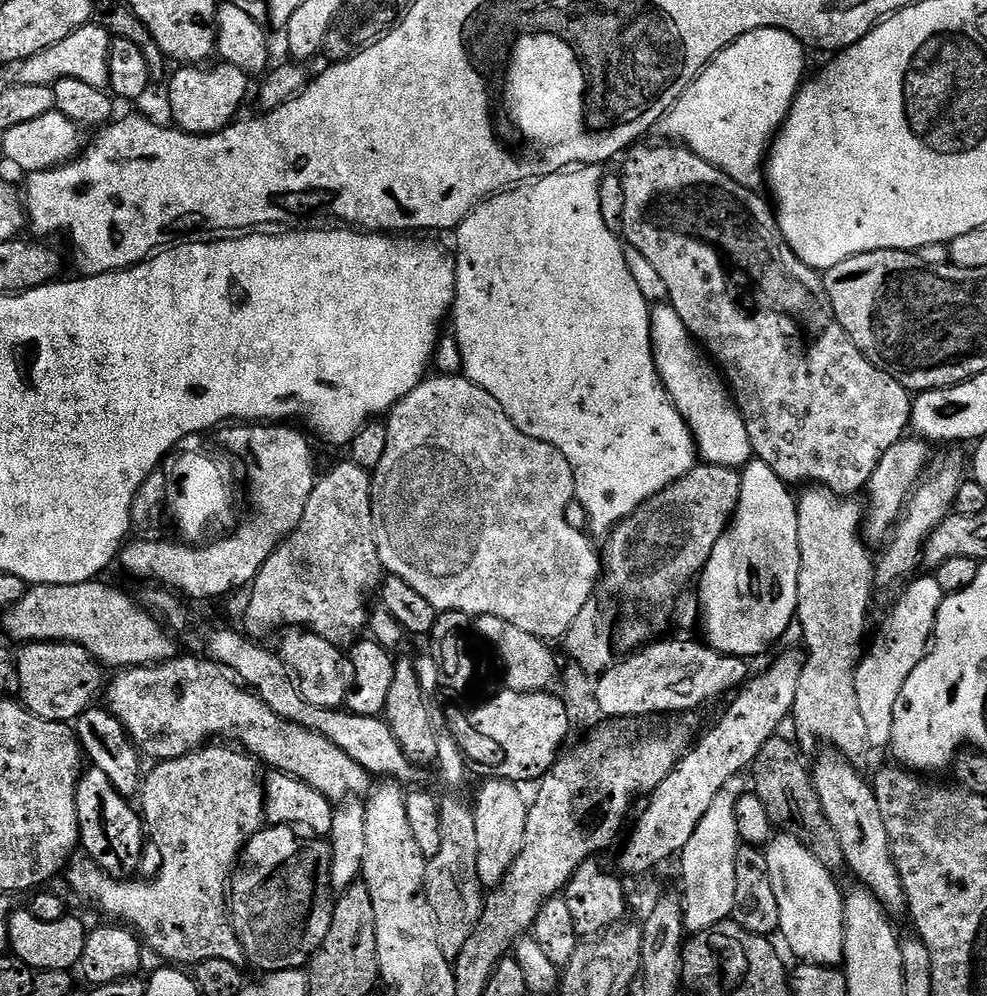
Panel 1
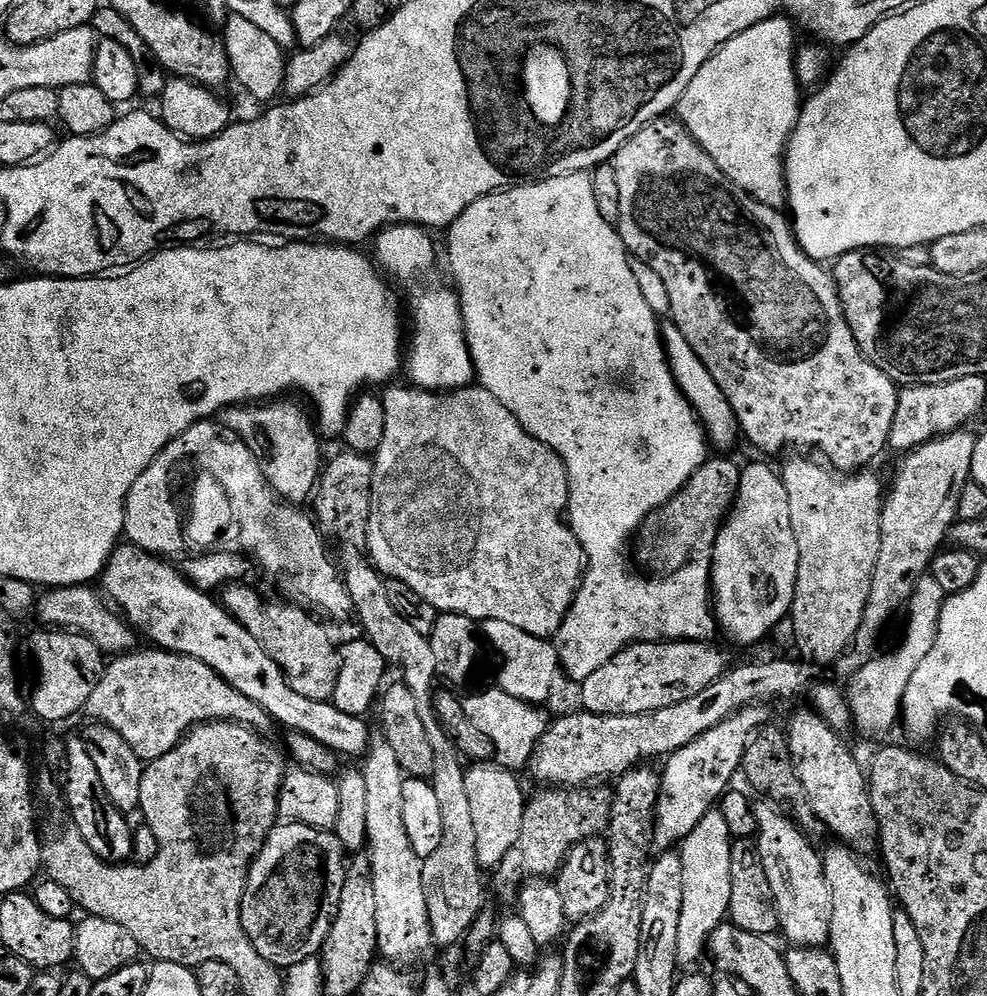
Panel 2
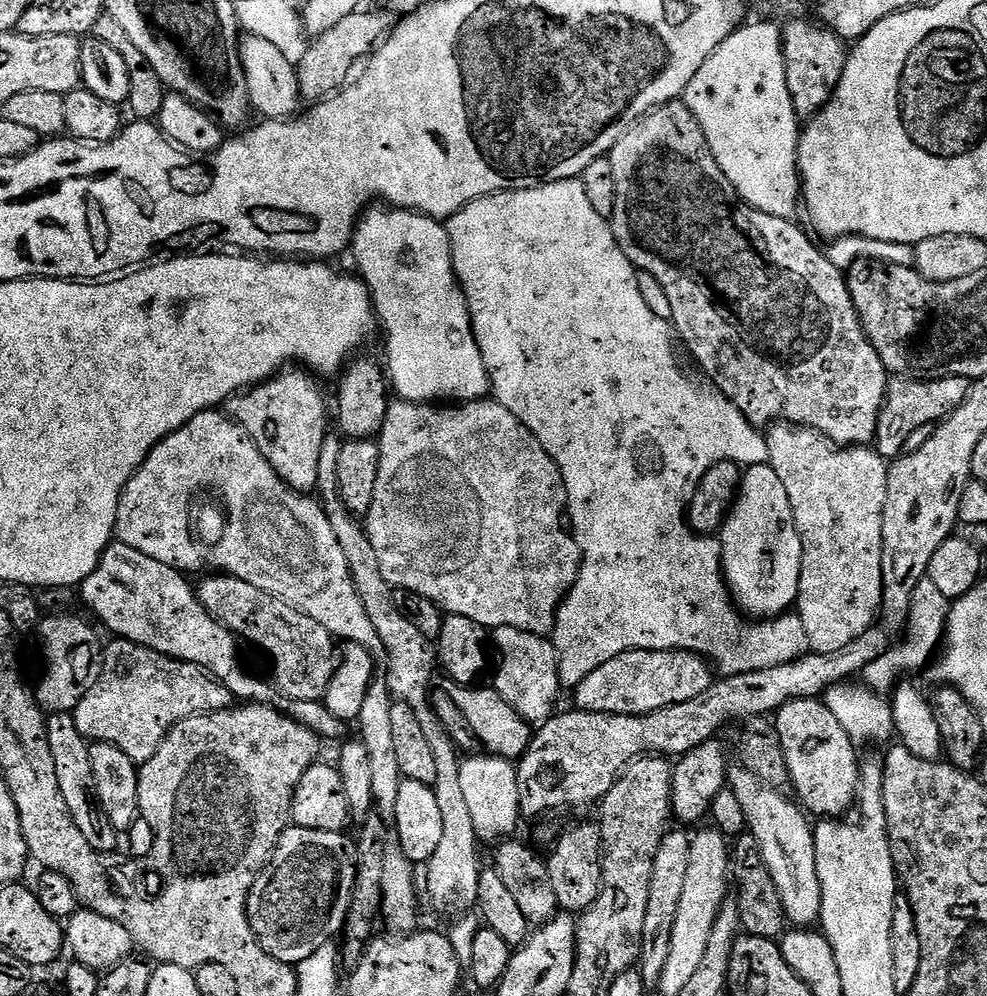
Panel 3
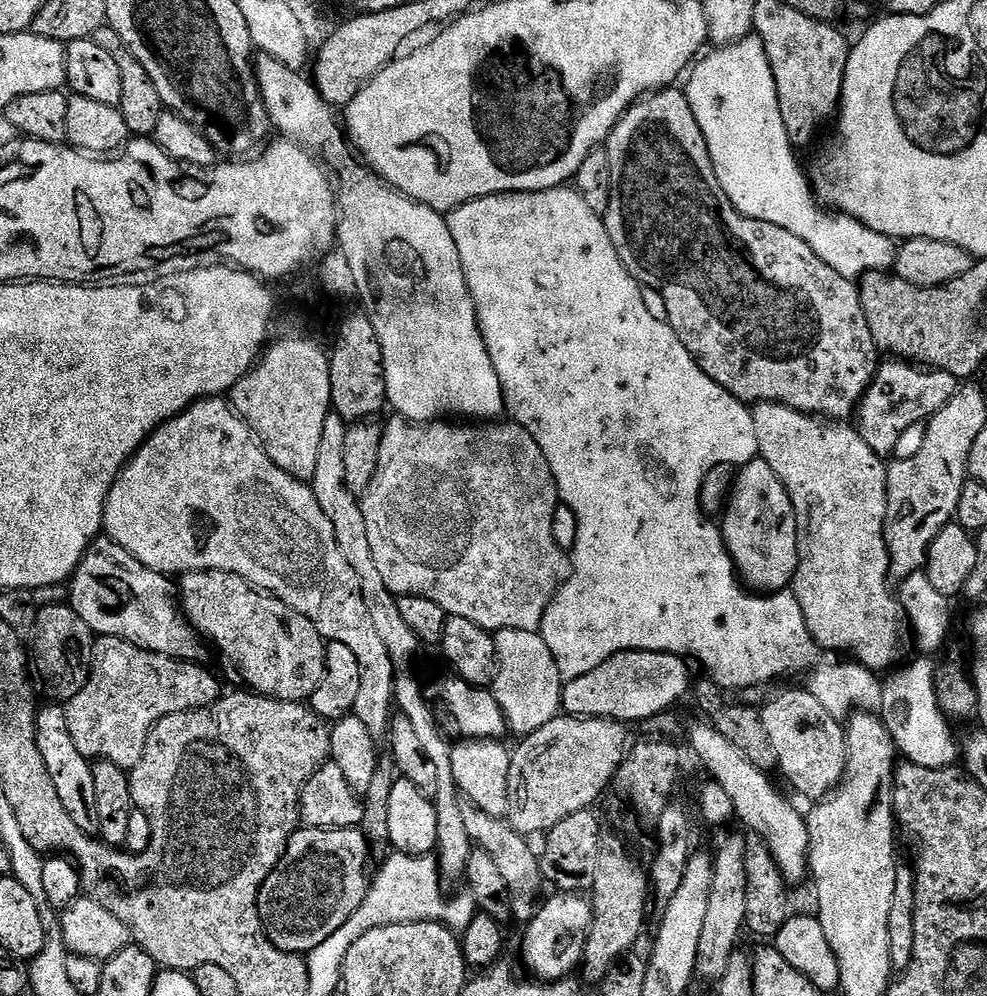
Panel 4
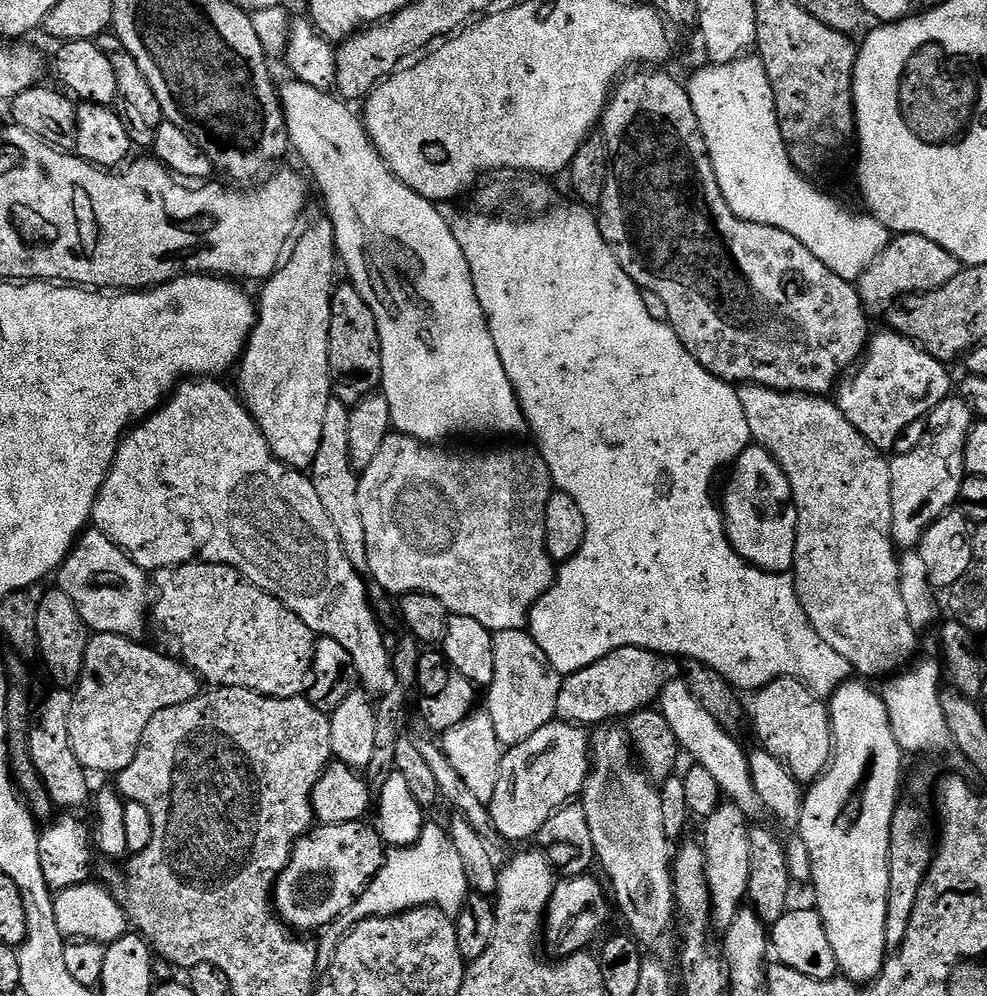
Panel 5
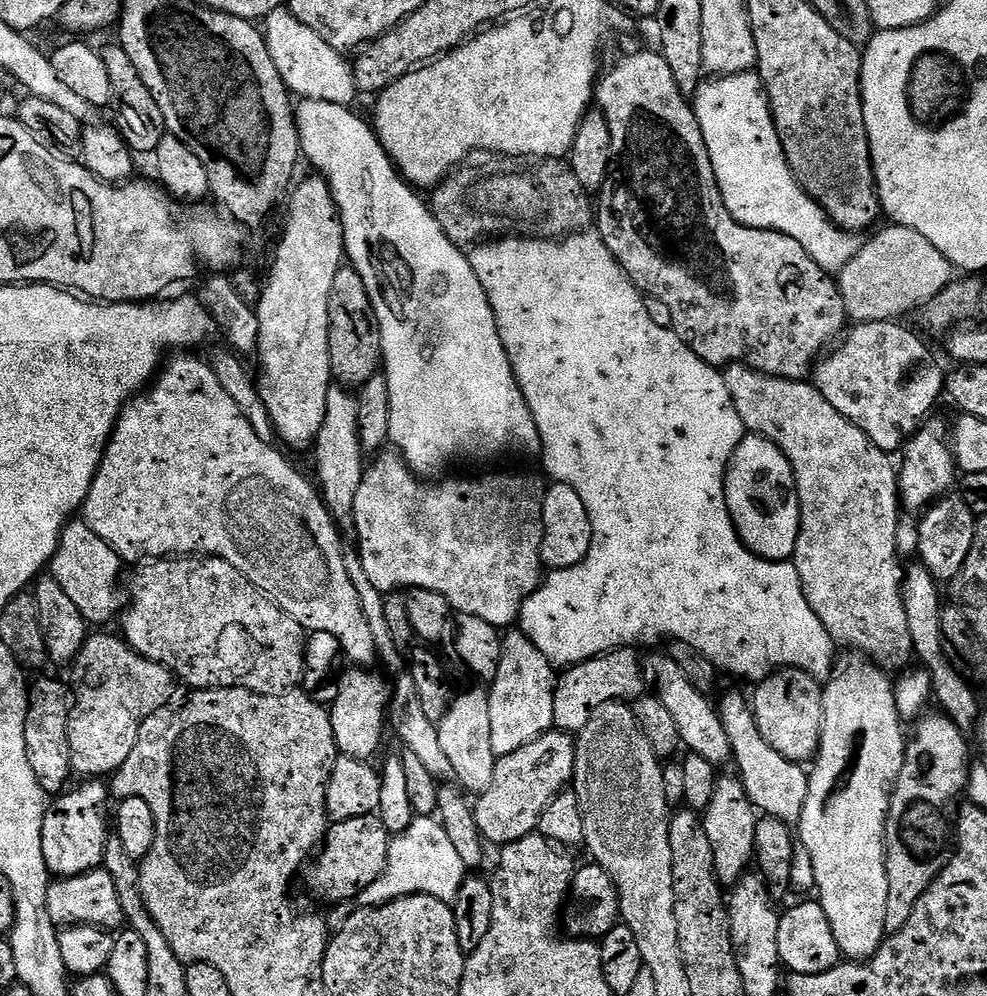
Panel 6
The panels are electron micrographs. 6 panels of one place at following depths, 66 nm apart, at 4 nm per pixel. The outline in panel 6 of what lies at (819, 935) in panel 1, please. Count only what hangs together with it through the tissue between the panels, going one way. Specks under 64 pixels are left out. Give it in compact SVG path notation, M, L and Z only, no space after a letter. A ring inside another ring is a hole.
M652 654L641 661L641 668L647 687L660 699L662 706L670 710L670 715L678 726L680 743L693 756L706 758L706 762L723 766L724 763L731 761L732 750L730 741L723 730L720 721L720 714L717 707L708 701L709 697L693 687L682 674L681 668L671 658L671 655Z

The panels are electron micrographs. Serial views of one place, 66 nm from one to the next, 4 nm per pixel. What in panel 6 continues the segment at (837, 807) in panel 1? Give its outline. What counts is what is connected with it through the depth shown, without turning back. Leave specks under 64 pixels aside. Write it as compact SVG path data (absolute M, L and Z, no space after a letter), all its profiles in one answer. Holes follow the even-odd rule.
M781 670L759 681L755 685L756 693L750 696L752 714L758 730L766 740L790 763L807 765L820 748L822 730L822 692L817 681L801 673Z

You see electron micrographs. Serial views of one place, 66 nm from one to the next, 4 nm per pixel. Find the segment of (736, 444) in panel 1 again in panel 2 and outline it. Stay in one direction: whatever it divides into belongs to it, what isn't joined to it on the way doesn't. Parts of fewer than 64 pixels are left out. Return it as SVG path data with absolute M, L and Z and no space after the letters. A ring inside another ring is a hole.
M668 322L663 325L662 339L668 365L674 374L674 382L680 387L685 398L692 403L692 409L699 416L711 443L715 447L716 444L720 448L730 447L735 442L736 436L738 440L741 431L740 423L736 420L736 415L726 398L726 394L722 394L722 390L718 390L718 382L714 382L714 377L711 376L710 370L706 370L706 366L702 366L702 358L698 358L698 354L694 354L690 342L686 342L682 330L678 330L676 324Z

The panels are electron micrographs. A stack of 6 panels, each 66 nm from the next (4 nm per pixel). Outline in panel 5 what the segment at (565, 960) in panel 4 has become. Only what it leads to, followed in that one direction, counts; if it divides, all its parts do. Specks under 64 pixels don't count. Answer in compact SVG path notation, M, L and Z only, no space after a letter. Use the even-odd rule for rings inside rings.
M595 875L570 876L557 883L548 903L548 915L544 918L542 944L547 955L552 958L573 956L576 952L591 949L596 939L599 941L600 928L608 924L608 915L614 912L609 893L595 880ZM608 900L609 904L608 905ZM600 936L600 937L599 937Z

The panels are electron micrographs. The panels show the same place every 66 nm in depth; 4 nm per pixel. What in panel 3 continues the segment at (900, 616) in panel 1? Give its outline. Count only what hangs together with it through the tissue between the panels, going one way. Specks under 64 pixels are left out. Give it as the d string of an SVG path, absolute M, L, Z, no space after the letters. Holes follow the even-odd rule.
M926 578L920 580L912 595L912 605L906 621L908 641L900 649L897 647L891 654L879 656L877 660L870 662L870 666L866 666L866 670L862 674L863 683L873 692L888 694L909 675L907 672L916 672L919 668L926 667L928 659L932 656L932 651L939 644L941 647L942 641L945 639L948 630L949 607L950 601L946 598L946 594L941 594L935 588L934 582L930 582Z

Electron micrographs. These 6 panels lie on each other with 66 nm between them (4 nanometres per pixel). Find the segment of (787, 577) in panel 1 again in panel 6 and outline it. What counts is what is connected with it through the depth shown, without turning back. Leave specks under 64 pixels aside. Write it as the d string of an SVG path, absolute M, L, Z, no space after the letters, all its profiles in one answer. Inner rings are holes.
M745 435L728 463L724 489L730 518L747 548L767 560L791 561L798 546L800 503L794 470L786 454L766 438Z

